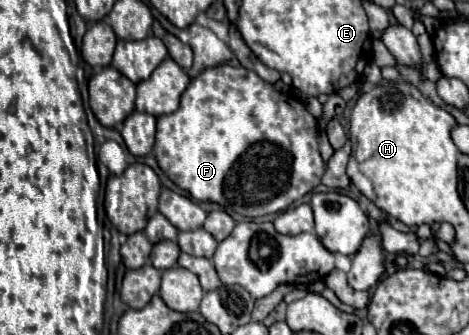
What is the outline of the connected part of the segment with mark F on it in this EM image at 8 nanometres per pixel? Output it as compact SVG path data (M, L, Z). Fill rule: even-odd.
M218 65L218 67L210 67L206 71L202 71L196 79L190 81L188 89L182 93L180 99L180 109L170 113L170 115L160 115L158 123L156 123L156 145L154 145L154 155L156 161L160 165L160 169L186 193L190 193L192 199L196 201L214 201L220 207L224 207L228 213L238 213L242 217L262 217L262 215L270 215L270 213L280 213L286 211L292 203L296 203L298 199L302 199L306 193L310 193L316 185L320 185L320 179L324 175L326 163L322 161L320 153L318 153L318 123L316 119L306 111L304 103L298 101L298 115L296 115L296 107L292 105L290 97L286 93L278 93L270 83L266 83L264 79L260 79L254 71L244 69L244 67L232 67L232 65Z

